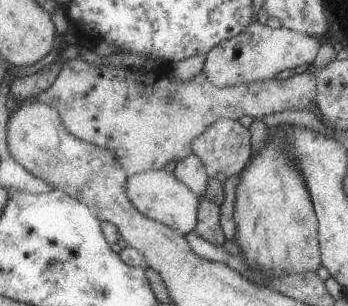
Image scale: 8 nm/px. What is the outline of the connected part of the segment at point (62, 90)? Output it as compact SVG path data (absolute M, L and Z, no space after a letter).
M75 57L62 63L53 83L40 91L34 100L55 109L66 131L76 138L111 150L128 176L145 170L158 170L169 161L178 162L188 156L192 153L190 141L216 119L227 118L238 121L243 117L260 119L263 115L284 109L313 111L316 107L315 96L314 72L305 71L284 80L271 78L218 88L211 85L203 70L191 81L180 82L172 80L169 75L160 77L153 72L141 75L138 71L122 68L102 65L94 67L89 61L84 62Z

